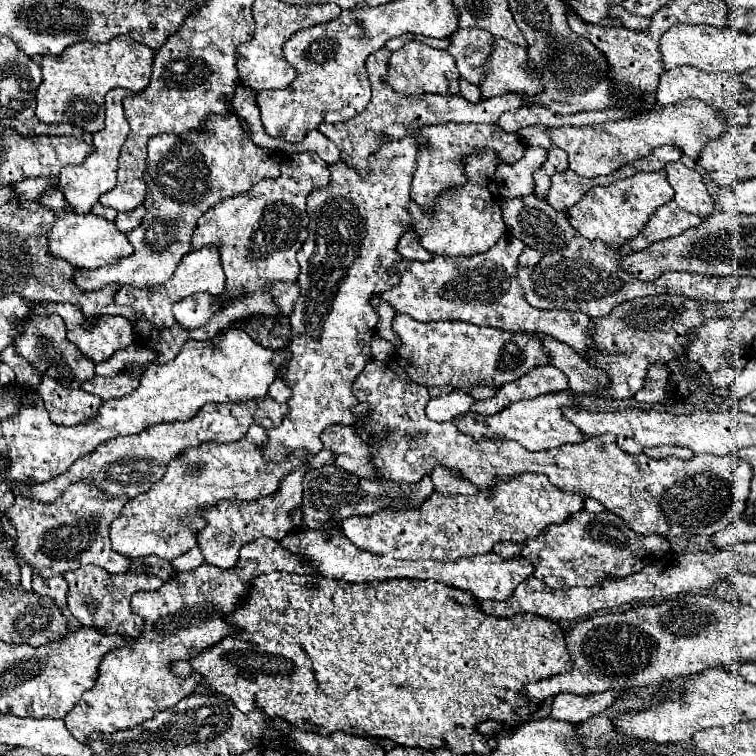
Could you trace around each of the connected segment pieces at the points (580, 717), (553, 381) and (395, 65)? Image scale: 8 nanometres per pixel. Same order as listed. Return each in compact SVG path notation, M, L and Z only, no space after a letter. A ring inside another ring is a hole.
M605 691L595 695L573 695L573 693L559 693L553 699L549 717L555 721L569 721L569 723L581 723L589 719L595 713L605 711L613 705L613 701L619 697L619 691Z
M553 365L533 367L521 379L499 387L499 391L491 399L475 401L471 411L481 415L495 415L501 409L505 409L509 403L515 403L521 399L533 399L545 393L557 393L563 389L567 389L567 377L557 367Z
M411 41L405 43L399 51L391 55L391 67L387 73L387 81L397 93L403 95L417 95L417 93L441 93L441 95L453 95L459 93L459 71L453 61L453 57L447 51L433 49L425 43Z

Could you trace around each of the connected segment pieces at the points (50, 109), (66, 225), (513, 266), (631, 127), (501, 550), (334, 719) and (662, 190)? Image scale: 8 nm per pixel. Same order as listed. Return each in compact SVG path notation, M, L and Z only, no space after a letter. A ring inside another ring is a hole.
M119 35L107 43L81 41L67 47L61 55L43 55L43 81L37 89L35 115L43 123L73 123L87 133L103 129L105 95L115 87L143 91L151 79L153 49L133 41L129 35Z
M47 187L43 191L43 195L37 199L37 203L41 207L47 207L55 221L53 227L47 235L49 241L49 253L55 257L63 257L69 263L73 263L75 267L83 267L83 269L99 269L105 265L115 263L117 259L123 259L127 255L133 253L131 243L127 241L125 233L121 233L113 221L107 221L103 217L97 217L93 213L75 213L71 211L67 199L63 197L63 193L57 187Z
M511 233L501 235L499 243L491 247L491 251L473 255L473 257L443 257L435 255L431 261L407 261L395 265L401 275L399 285L381 293L397 313L407 313L415 321L467 321L475 325L497 327L503 331L531 331L531 333L545 333L555 337L557 341L567 343L579 355L583 355L593 343L589 337L591 321L585 313L573 311L543 311L531 307L523 291L517 283L517 257L523 251L523 243L513 237Z
M687 99L677 105L655 105L649 111L619 121L607 121L605 125L547 129L547 135L555 147L559 145L569 155L571 171L583 177L597 177L611 175L621 165L649 155L659 145L677 145L685 155L697 159L705 143L719 137L727 127L729 123L723 123L723 115L719 115L713 107L699 99Z
M497 543L497 547L495 547L495 553L499 553L501 557L519 557L519 553L521 553L521 543Z
M279 571L279 573L269 573L269 575L255 577L251 585L253 585L253 587L247 591L243 603L237 605L235 613L231 613L231 615L225 617L225 621L229 621L229 625L235 629L235 633L227 635L225 639L219 641L219 645L211 645L211 647L207 647L203 653L197 653L197 655L191 657L191 659L183 659L183 661L171 663L171 671L173 671L177 677L187 677L187 675L199 673L199 675L201 675L201 685L205 685L205 687L209 687L211 691L217 691L217 693L221 693L221 695L227 695L227 697L237 705L239 711L243 711L243 713L261 711L261 713L265 713L267 717L279 717L279 719L283 719L283 721L287 721L287 723L291 723L291 725L299 725L299 729L305 729L305 731L317 731L317 733L321 733L321 735L331 735L333 731L345 731L345 733L359 735L359 737L387 737L387 739L391 739L393 743L403 745L403 747L413 747L413 745L415 745L415 747L423 747L423 749L447 747L447 749L451 749L451 751L455 751L455 753L471 753L471 751L475 751L475 753L487 755L487 753L493 749L493 739L491 739L491 737L485 737L485 735L479 735L479 733L475 731L475 725L477 725L479 721L485 721L485 719L497 719L497 721L503 721L503 723L511 723L511 727L521 725L523 721L529 721L529 717L531 717L531 713L537 709L537 705L529 703L529 701L521 695L523 685L527 685L527 683L531 683L531 681L539 681L539 679L543 679L543 677L551 677L551 675L557 675L557 673L565 673L565 671L571 667L571 659L569 659L567 649L565 649L563 631L561 631L561 627L559 627L555 621L549 621L549 619L543 619L543 617L537 617L537 615L531 615L531 613L527 613L527 615L513 615L513 617L491 617L491 615L485 615L481 609L475 607L475 597L471 597L471 595L465 593L465 591L459 591L459 589L453 589L453 587L449 587L449 585L443 585L443 583L419 581L419 579L417 579L417 581L415 581L415 579L391 579L391 581L387 581L387 583L377 583L377 581L371 581L371 583L347 583L347 581L343 581L343 579L337 581L337 579L327 579L327 577L321 577L321 575L295 575L295 573L281 573L281 571Z
M665 171L657 173L635 173L623 181L611 183L609 187L593 187L583 195L571 211L567 211L571 227L587 239L601 239L605 243L625 245L627 239L635 237L649 221L651 213L673 199L673 187L667 183Z

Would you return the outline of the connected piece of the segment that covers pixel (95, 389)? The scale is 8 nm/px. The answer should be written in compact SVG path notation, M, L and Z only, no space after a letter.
M119 373L113 377L97 377L95 375L95 379L85 381L81 385L81 389L107 401L107 399L117 399L117 397L131 393L133 389L137 389L137 385L139 385L139 379L135 379L133 375L127 375L127 373Z

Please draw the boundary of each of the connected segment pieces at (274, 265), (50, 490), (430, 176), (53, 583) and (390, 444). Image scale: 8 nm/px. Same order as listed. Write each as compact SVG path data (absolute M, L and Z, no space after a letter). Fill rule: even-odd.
M287 153L281 157L281 175L277 179L259 181L251 191L225 199L209 209L199 221L191 247L201 249L217 243L221 267L225 271L225 291L229 297L219 303L219 295L199 293L199 321L177 321L187 329L203 327L211 317L227 307L229 301L243 299L255 293L267 293L271 283L293 283L299 275L295 253L307 239L305 199L313 189L327 187L327 163L315 153ZM301 239L301 245L299 245Z
M269 395L261 399L259 403L207 403L203 409L197 411L197 415L185 423L163 423L163 425L153 425L133 437L115 437L113 441L101 443L95 451L89 455L83 455L77 459L69 471L59 475L57 479L51 479L47 483L35 483L35 485L17 485L15 493L27 495L29 499L49 503L55 501L57 497L63 495L67 485L85 481L89 485L95 485L99 491L105 495L127 495L137 497L139 493L149 491L151 483L159 481L165 473L165 465L175 459L183 449L187 447L197 447L203 441L217 441L217 443L229 443L229 441L239 441L245 437L247 429L251 423L257 423L265 429L269 427L279 427L287 413L285 403L273 401Z
M445 123L425 125L419 129L419 139L423 139L423 147L419 147L419 163L411 183L411 199L417 201L423 209L429 209L435 197L453 185L465 181L461 159L477 149L493 149L501 155L505 163L515 163L523 157L525 147L521 145L519 135L505 133L497 125L479 125L479 123Z
M35 575L33 577L33 591L37 595L53 599L59 609L65 609L65 605L67 605L67 581L61 575L57 575L53 579L43 579L43 577Z
M369 359L365 369L357 375L353 383L353 393L359 401L365 401L371 407L371 419L367 423L361 423L361 427L367 427L371 435L379 435L387 431L387 439L379 439L379 443L367 443L371 447L371 467L375 467L377 477L391 479L391 481L405 481L405 483L417 483L423 475L429 475L433 467L443 465L447 469L461 471L463 477L467 477L471 483L475 483L479 489L489 489L491 483L495 483L497 477L509 479L517 477L521 473L543 473L551 479L555 487L561 491L579 491L581 495L593 497L603 507L615 515L619 515L635 533L639 535L661 535L661 537L673 537L673 535L713 535L715 531L723 529L727 523L731 523L737 515L745 511L747 495L749 495L749 483L751 483L751 465L729 455L729 457L717 457L717 455L695 455L691 461L683 459L649 459L643 453L637 457L625 455L619 451L615 435L597 435L589 437L583 443L563 445L555 449L545 451L525 451L519 443L499 443L495 439L481 439L475 441L471 435L465 435L457 431L457 427L451 421L435 423L427 419L425 407L427 407L427 387L421 387L401 371L391 365L391 361L377 361Z

